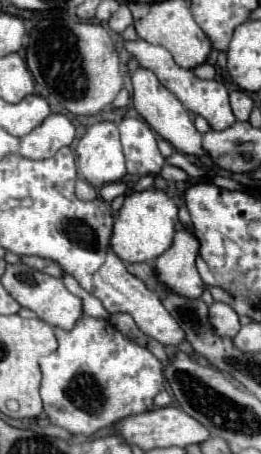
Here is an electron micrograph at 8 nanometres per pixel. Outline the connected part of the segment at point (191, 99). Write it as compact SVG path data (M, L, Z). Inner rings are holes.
M135 40L135 42L125 42L125 48L129 54L133 54L137 58L137 62L143 66L143 68L149 68L157 78L159 82L169 90L173 92L179 102L193 114L197 116L203 116L209 126L213 130L225 130L229 128L233 122L235 122L235 116L230 106L229 94L227 94L227 88L217 82L217 80L201 80L193 74L193 70L187 70L187 68L181 68L173 62L173 56L169 50L165 50L163 46L153 46L145 40Z

